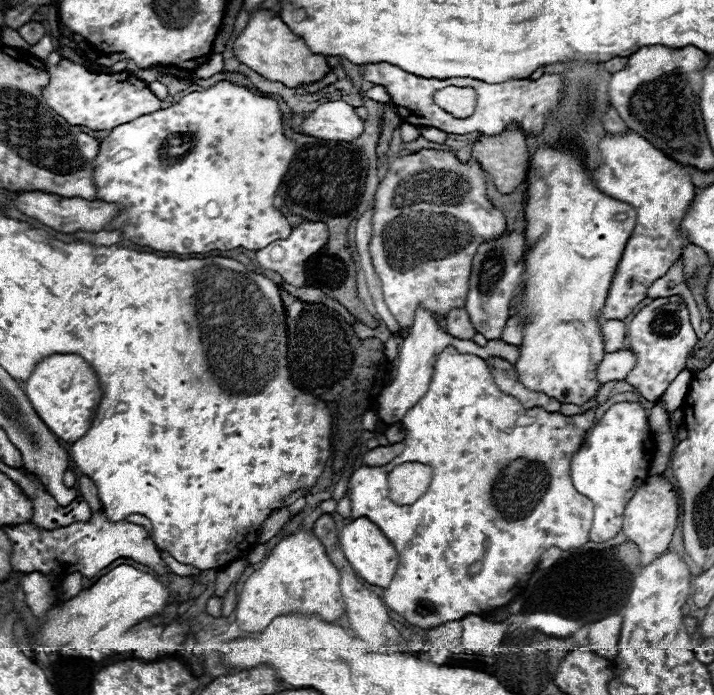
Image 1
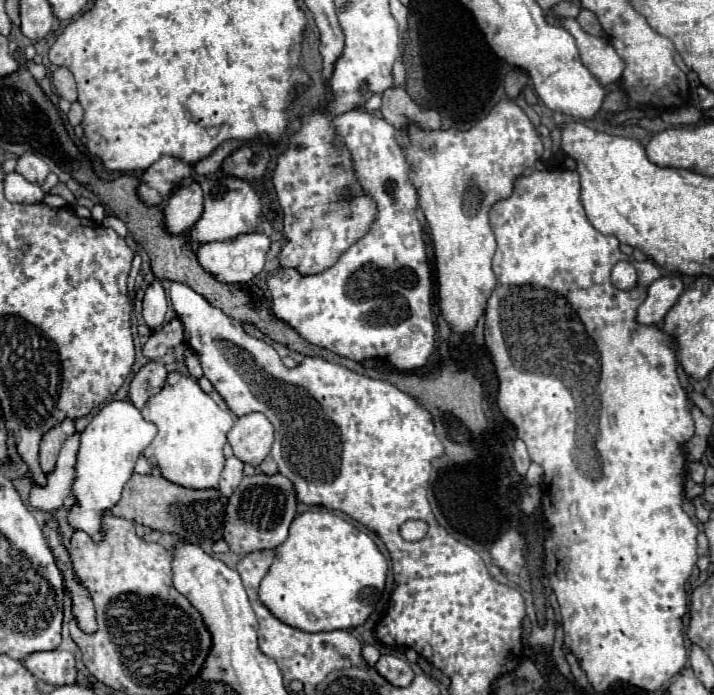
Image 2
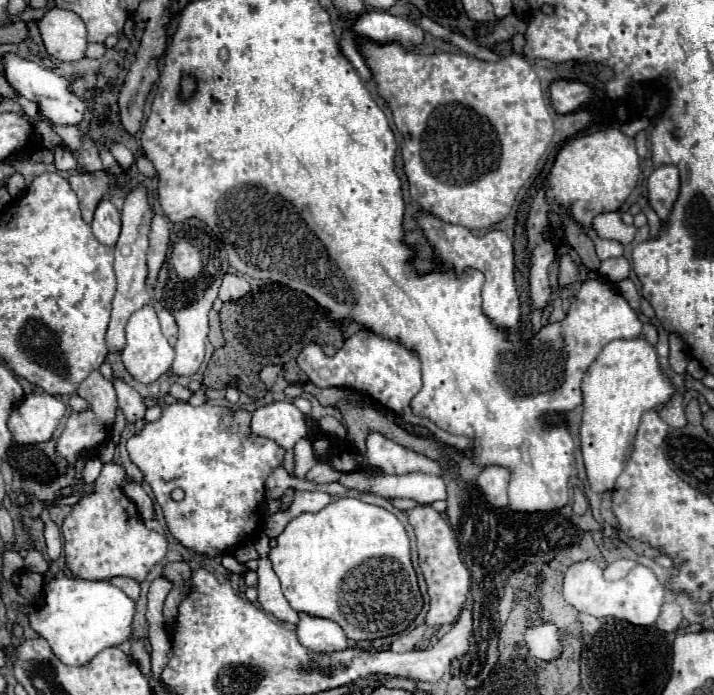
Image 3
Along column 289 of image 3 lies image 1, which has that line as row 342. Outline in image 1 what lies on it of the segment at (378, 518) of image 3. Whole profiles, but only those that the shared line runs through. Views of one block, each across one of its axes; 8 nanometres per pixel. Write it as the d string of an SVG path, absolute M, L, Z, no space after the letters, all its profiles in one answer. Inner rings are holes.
M542 146L534 152L534 160L532 160L532 170L530 170L530 202L526 206L526 232L528 232L528 240L534 244L534 250L532 254L528 256L528 270L526 270L526 282L524 282L524 292L520 294L522 298L522 304L520 308L532 318L532 322L528 322L526 330L524 330L524 342L518 346L520 348L520 358L516 362L516 372L518 372L518 380L528 388L528 390L534 390L534 392L542 392L550 398L556 398L560 400L562 404L584 404L586 400L590 400L592 396L596 396L600 384L596 380L596 368L604 356L604 344L602 344L602 338L600 338L600 324L596 322L596 316L598 312L604 308L604 302L606 302L606 296L608 296L608 288L610 288L610 282L612 282L612 276L614 276L614 270L618 266L618 260L622 256L622 250L632 234L636 226L636 212L630 204L624 204L620 200L614 200L602 192L598 192L592 182L590 182L590 172L584 170L584 166L580 164L578 156L574 156L572 152L568 150L562 150L560 146L558 148L548 148L548 146ZM616 214L624 214L624 220L614 220Z

